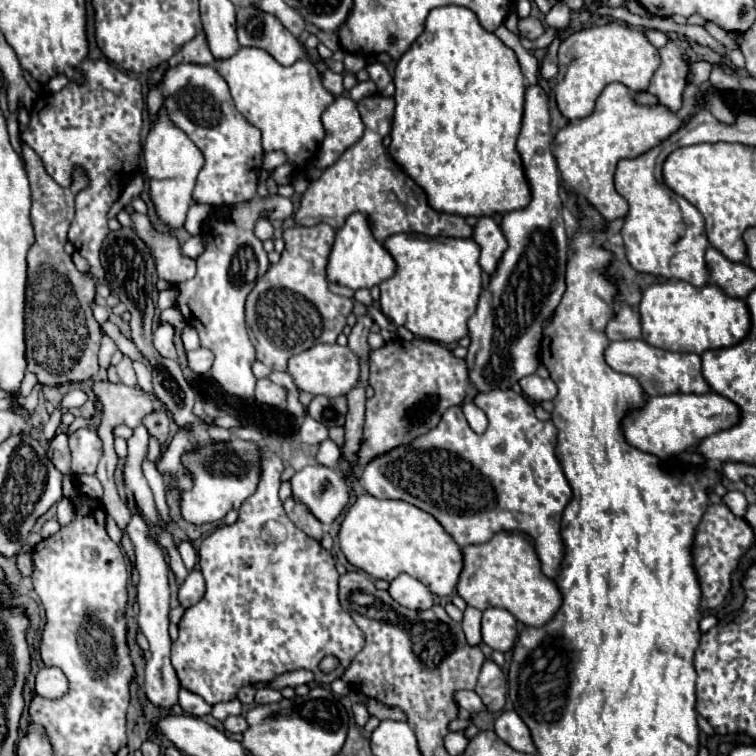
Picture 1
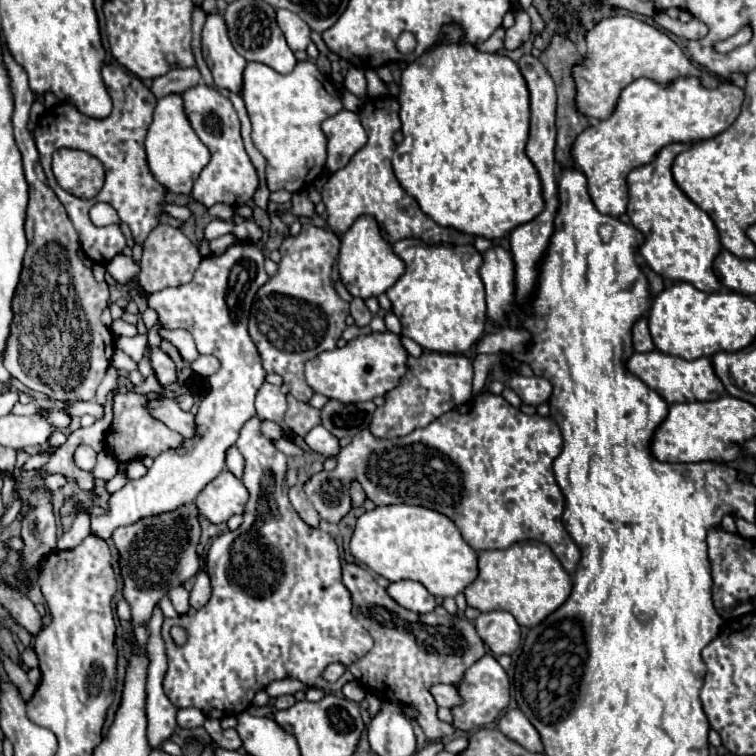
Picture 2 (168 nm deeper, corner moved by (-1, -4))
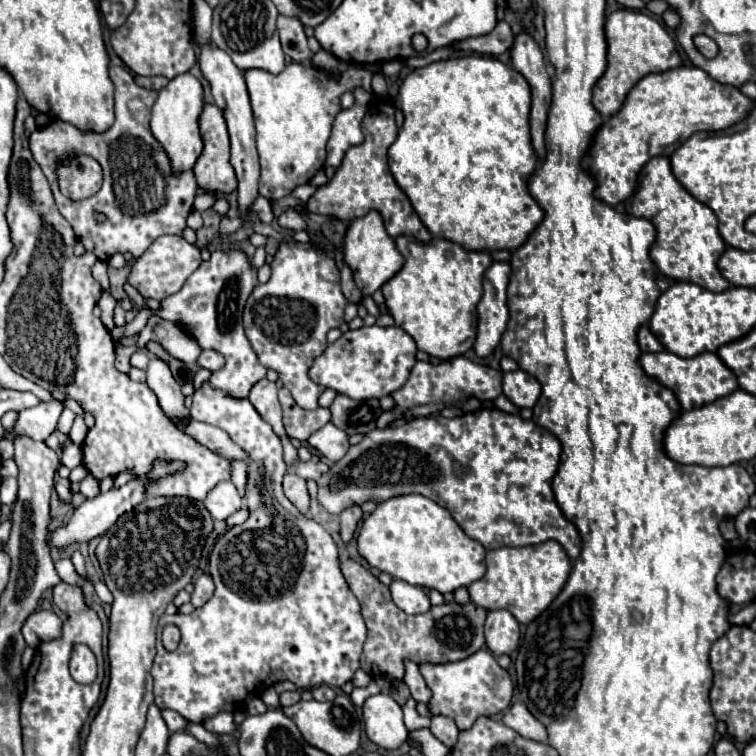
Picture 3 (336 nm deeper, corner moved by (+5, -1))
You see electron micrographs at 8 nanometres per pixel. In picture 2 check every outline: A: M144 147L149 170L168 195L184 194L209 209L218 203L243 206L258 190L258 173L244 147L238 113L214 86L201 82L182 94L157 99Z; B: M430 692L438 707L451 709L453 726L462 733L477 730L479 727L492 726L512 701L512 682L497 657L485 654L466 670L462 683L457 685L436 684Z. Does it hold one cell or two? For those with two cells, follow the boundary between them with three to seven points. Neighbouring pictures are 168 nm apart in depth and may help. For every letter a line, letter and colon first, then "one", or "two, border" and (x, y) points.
A: two, border (181, 94), (183, 112), (189, 125), (210, 155), (193, 182), (189, 196)
B: two, border (457, 685), (463, 702), (456, 707), (450, 708)

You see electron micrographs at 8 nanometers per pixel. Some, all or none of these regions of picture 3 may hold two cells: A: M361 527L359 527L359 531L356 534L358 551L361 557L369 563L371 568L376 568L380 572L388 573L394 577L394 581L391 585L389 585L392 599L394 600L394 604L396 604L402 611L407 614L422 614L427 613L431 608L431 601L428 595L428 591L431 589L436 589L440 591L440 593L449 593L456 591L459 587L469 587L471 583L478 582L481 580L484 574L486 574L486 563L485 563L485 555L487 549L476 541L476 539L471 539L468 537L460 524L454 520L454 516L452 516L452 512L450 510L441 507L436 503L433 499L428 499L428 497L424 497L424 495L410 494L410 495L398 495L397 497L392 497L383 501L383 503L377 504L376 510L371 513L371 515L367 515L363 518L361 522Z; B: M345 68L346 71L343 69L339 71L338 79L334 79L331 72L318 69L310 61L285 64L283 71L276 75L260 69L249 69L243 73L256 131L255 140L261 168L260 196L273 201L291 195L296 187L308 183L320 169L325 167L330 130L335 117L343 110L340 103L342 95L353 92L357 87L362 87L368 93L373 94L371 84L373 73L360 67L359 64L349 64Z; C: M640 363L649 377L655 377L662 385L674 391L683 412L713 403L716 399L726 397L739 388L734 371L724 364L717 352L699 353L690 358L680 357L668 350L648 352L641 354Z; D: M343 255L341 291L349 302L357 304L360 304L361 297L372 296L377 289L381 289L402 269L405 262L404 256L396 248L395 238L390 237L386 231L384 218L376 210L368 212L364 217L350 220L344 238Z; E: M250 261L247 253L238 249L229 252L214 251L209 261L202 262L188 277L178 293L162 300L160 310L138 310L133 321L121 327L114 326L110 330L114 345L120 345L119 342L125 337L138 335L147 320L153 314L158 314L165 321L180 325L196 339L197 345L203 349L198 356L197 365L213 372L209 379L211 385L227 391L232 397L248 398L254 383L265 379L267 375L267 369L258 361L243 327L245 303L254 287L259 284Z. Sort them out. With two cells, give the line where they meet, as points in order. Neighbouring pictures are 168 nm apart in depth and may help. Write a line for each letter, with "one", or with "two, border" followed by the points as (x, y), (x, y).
A: two, border (395, 579), (405, 580), (428, 590)
B: one
C: one
D: two, border (344, 262), (351, 270), (355, 285), (363, 295)
E: two, border (203, 350), (217, 350), (224, 357), (223, 367), (213, 372)

